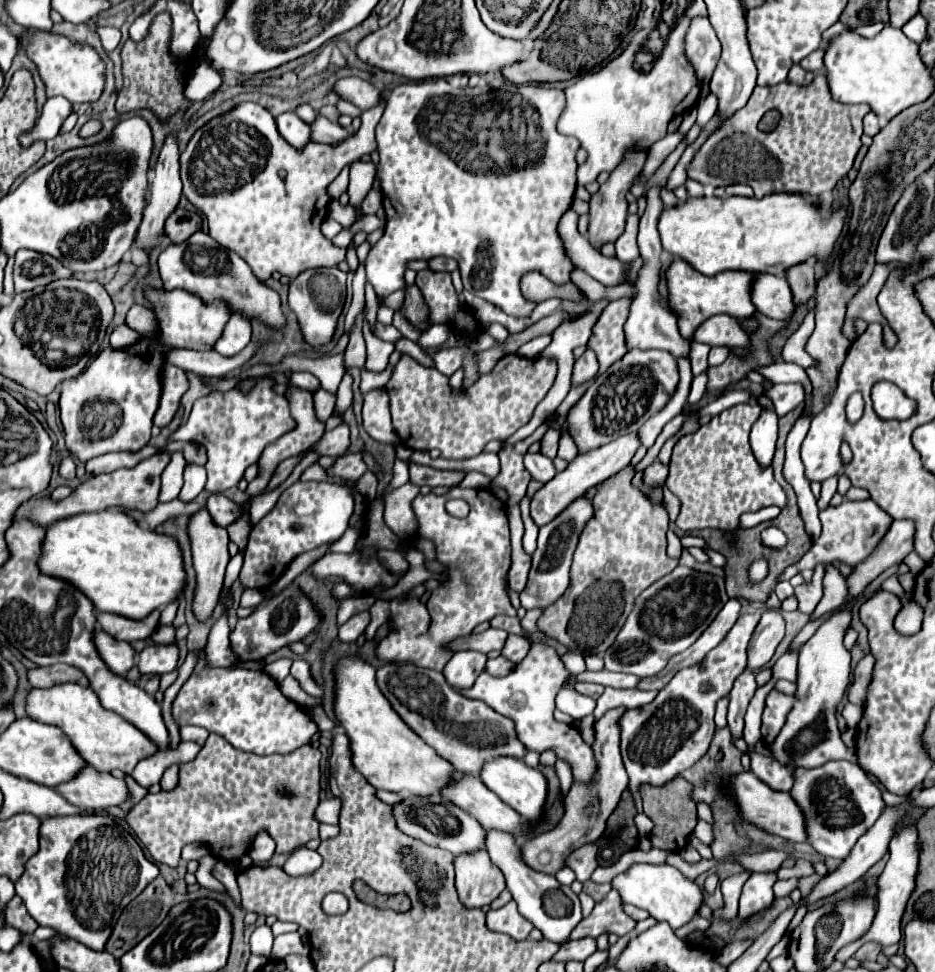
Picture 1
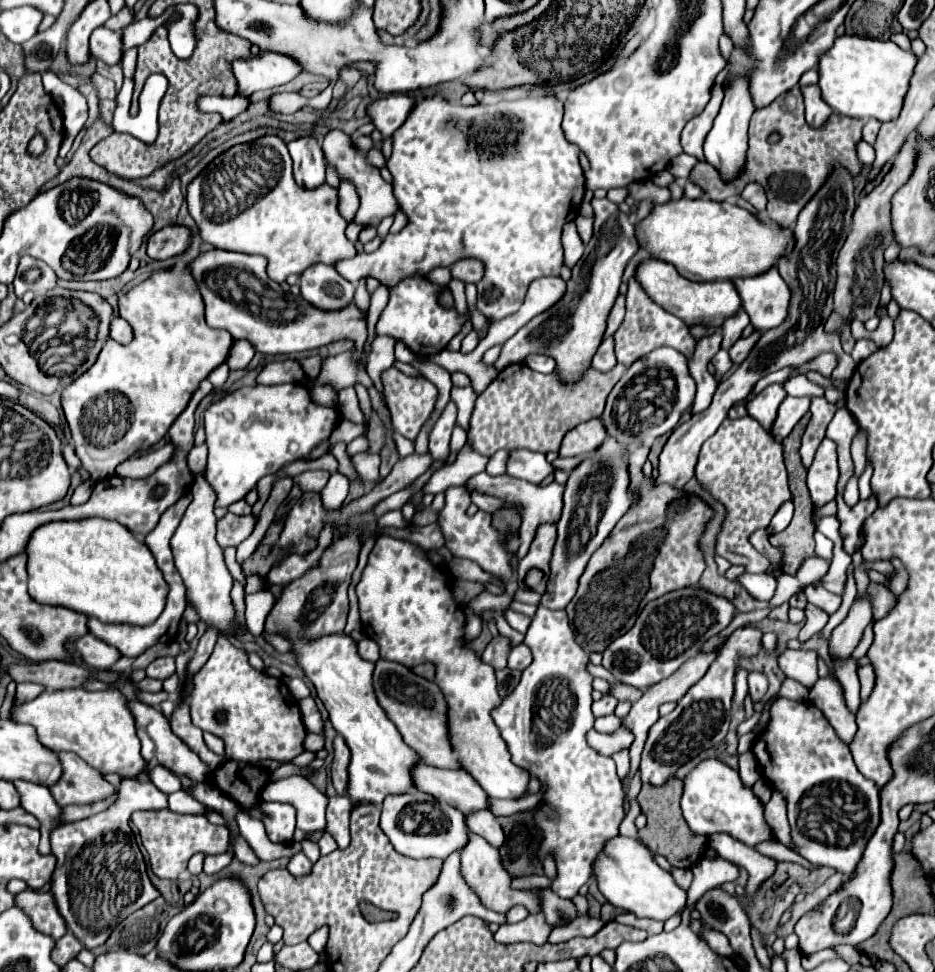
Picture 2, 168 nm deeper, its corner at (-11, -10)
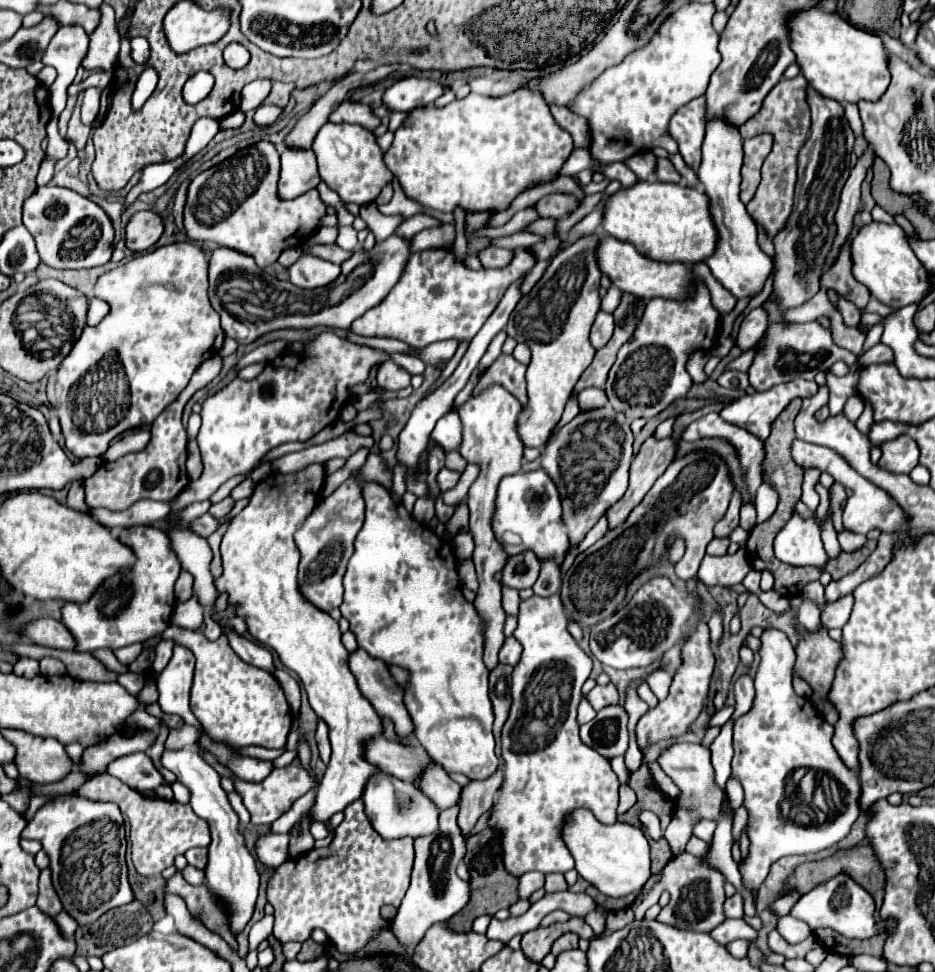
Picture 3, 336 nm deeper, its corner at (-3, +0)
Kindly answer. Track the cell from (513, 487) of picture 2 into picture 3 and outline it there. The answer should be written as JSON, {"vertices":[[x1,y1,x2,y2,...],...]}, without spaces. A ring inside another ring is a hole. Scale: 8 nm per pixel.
{"vertices":[[544,470,518,472,518,474,510,474,510,476,502,478,502,482,500,482,500,516,494,518,494,532,496,532,498,540,502,540,502,546,510,556,518,554,522,550,534,550,540,560,552,558,556,562,562,562,564,554,568,550,568,534,564,530,560,516,562,516,562,508,560,508,558,490,556,490,554,482,550,482,550,476]]}

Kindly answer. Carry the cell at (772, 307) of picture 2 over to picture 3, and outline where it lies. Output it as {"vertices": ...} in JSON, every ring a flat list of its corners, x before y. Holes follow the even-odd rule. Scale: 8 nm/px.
{"vertices":[[714,116,706,122,706,138,702,144,702,164,698,168,698,178,702,190,712,198,712,218,718,226,718,246,716,252,706,260,712,274,730,290,738,300,754,298,764,290,764,284,772,272,772,258,764,254,756,242,756,224,746,212,740,200,740,168,742,168,742,136,738,128,726,122,722,116]]}

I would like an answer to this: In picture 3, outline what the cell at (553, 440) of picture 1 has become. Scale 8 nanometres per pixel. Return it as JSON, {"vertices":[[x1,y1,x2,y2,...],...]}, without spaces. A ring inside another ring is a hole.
{"vertices":[[586,388,580,392,578,398,580,404,580,412,582,410,594,410,594,408,602,408,606,404,606,394,602,388]]}

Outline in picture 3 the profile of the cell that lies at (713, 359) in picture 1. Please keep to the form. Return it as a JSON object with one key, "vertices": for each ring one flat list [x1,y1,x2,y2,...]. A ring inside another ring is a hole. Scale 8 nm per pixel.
{"vertices":[[754,308,748,312,748,316,742,320,740,328,738,328,738,336,736,336,736,346,740,350,750,350,758,344,758,340,762,338,762,334,768,328,768,314,762,308]]}

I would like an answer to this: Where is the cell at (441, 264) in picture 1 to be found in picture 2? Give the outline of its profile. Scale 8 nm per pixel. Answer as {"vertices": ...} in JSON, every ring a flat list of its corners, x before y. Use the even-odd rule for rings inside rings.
{"vertices":[[474,258,458,260,452,266,452,278,460,278,464,282,480,282,484,276,484,262]]}

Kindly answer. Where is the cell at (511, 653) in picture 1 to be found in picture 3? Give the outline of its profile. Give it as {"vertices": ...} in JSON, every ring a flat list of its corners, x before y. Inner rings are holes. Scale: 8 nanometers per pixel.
{"vertices":[[510,636,510,638,506,638,506,642,504,642,502,650,500,650,500,662,516,666,518,660,520,660,520,652,522,652,522,646,516,642,514,636]]}

